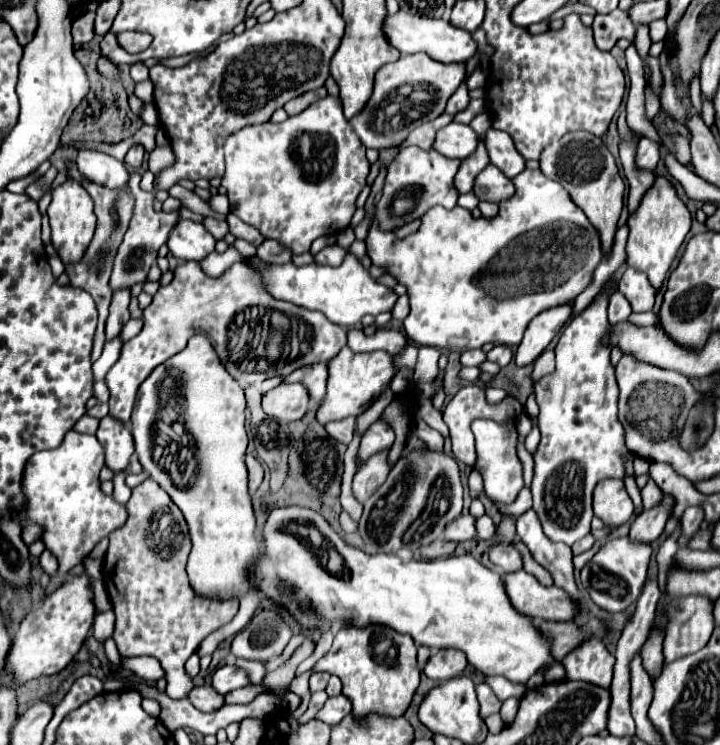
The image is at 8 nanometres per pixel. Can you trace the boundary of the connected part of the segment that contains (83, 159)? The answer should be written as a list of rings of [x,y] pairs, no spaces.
[[[80,150],[76,164],[80,174],[98,186],[108,186],[108,190],[128,190],[130,174],[120,160],[102,152]]]

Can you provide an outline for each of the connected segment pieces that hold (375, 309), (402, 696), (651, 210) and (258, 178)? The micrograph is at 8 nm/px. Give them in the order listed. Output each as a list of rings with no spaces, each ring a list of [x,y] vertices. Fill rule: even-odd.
[[[352,252],[346,254],[340,266],[320,266],[312,262],[312,264],[298,268],[292,262],[282,264],[282,266],[274,264],[274,266],[268,266],[266,272],[262,272],[262,278],[266,282],[268,292],[274,298],[304,306],[308,310],[318,310],[330,322],[342,328],[358,324],[366,314],[378,316],[382,312],[390,312],[398,300],[396,292],[380,284],[376,278],[372,278],[370,272],[362,266],[360,258],[354,256]]]
[[[342,626],[334,638],[330,652],[314,666],[314,670],[334,674],[342,680],[344,696],[352,700],[352,714],[382,714],[382,716],[402,716],[420,684],[420,672],[416,668],[416,646],[408,634],[396,634],[396,630],[388,630],[388,626],[364,626],[364,630],[356,630],[356,626]]]
[[[656,174],[654,184],[646,190],[644,198],[640,200],[640,206],[628,216],[628,244],[626,244],[626,254],[628,254],[628,266],[642,270],[648,274],[650,284],[658,290],[666,270],[670,268],[680,244],[684,242],[688,230],[690,230],[692,218],[686,208],[686,204],[678,198],[676,186],[668,176]]]
[[[326,96],[314,102],[304,112],[290,116],[282,124],[266,122],[256,126],[244,126],[240,132],[230,134],[224,146],[226,172],[222,176],[222,186],[228,190],[230,212],[242,222],[254,226],[264,234],[264,238],[274,238],[282,246],[288,246],[294,254],[304,254],[310,250],[312,240],[326,234],[336,234],[348,228],[354,212],[356,200],[370,172],[370,162],[366,160],[366,146],[356,138],[356,132],[342,114],[342,104],[338,98]]]

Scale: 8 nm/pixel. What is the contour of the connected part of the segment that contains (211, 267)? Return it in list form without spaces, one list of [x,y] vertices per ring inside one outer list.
[[[230,246],[224,254],[212,252],[212,254],[208,254],[208,258],[202,258],[202,260],[200,260],[200,266],[202,266],[204,274],[218,278],[224,270],[228,270],[228,266],[232,266],[234,262],[244,262],[244,260],[246,260],[246,258],[242,258],[242,256]]]

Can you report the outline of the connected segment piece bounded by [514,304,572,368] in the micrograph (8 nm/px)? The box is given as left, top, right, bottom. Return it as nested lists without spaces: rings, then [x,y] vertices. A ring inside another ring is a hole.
[[[568,304],[568,306],[556,306],[554,310],[540,312],[540,316],[536,316],[528,324],[528,328],[524,332],[524,338],[522,338],[522,342],[520,342],[518,350],[516,350],[516,356],[514,356],[516,364],[520,368],[536,362],[536,358],[544,352],[544,348],[552,342],[552,338],[568,322],[570,310],[572,310],[572,304]]]

